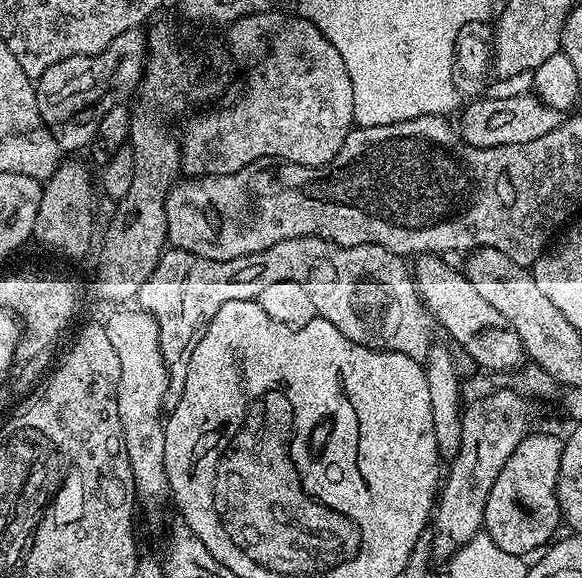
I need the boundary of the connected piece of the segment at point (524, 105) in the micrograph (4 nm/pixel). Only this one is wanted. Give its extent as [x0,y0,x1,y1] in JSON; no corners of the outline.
[460,94,564,148]

